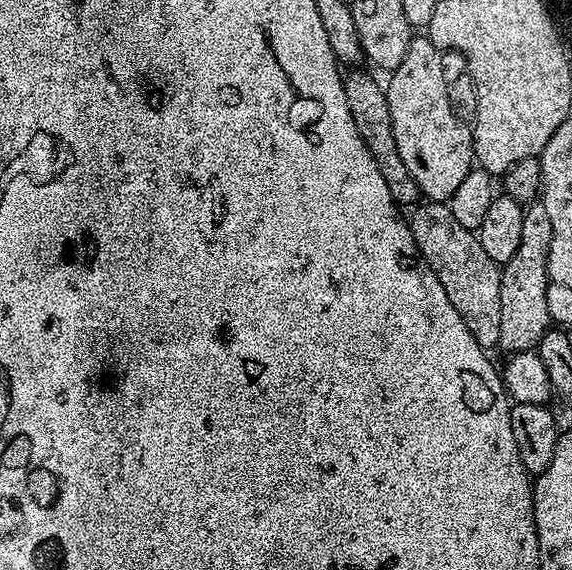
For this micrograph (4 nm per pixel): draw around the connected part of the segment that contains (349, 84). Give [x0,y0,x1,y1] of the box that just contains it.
[343,68,423,208]

